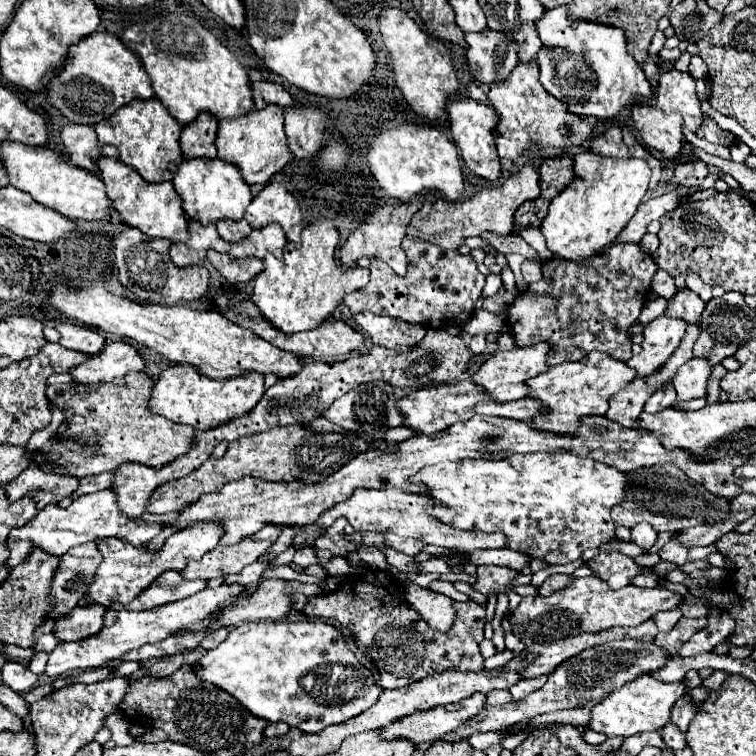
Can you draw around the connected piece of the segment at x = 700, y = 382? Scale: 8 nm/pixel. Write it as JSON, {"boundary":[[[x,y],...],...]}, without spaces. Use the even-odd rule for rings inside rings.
{"boundary":[[[691,359],[677,371],[673,385],[677,389],[677,401],[691,401],[705,397],[707,377],[711,373],[707,359]]]}

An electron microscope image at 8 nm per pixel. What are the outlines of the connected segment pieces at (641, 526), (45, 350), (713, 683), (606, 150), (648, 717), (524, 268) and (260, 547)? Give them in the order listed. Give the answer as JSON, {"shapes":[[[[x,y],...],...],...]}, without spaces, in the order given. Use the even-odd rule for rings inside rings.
{"shapes":[[[[639,523],[631,529],[631,541],[643,549],[649,549],[655,545],[655,539],[658,538],[658,533],[653,531],[653,528],[648,523]]],[[[45,343],[41,347],[41,353],[45,357],[49,357],[49,363],[53,365],[53,371],[55,373],[67,373],[71,367],[83,363],[89,355],[85,353],[77,353],[77,351],[71,351],[71,349],[65,349],[61,347],[59,343]]],[[[713,671],[713,675],[703,681],[703,685],[705,685],[707,689],[711,689],[711,691],[717,691],[727,677],[729,677],[729,673],[725,673],[725,671]]],[[[611,127],[601,137],[595,137],[589,143],[589,149],[591,149],[591,153],[597,153],[601,157],[627,159],[627,147],[625,147],[625,143],[621,139],[621,129],[619,127]]],[[[641,675],[591,707],[589,729],[607,737],[631,737],[645,731],[659,731],[669,721],[669,711],[685,689],[685,683],[663,683],[649,675]]],[[[525,261],[521,265],[521,273],[523,273],[523,279],[527,283],[535,283],[539,281],[543,275],[541,275],[541,263],[539,261]]],[[[265,525],[257,533],[243,537],[235,545],[217,545],[213,551],[205,553],[201,561],[189,563],[181,577],[185,579],[215,579],[229,573],[239,573],[245,565],[253,563],[259,555],[263,555],[279,537],[277,525]]]]}

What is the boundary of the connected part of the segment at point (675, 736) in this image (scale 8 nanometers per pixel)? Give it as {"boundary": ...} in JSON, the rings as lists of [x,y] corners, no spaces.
{"boundary":[[[667,723],[661,731],[663,741],[671,747],[671,749],[685,749],[687,741],[685,741],[685,733],[681,733],[673,723]]]}

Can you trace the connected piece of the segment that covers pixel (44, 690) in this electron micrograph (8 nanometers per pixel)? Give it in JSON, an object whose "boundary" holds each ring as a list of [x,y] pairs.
{"boundary":[[[43,683],[43,685],[35,687],[35,689],[31,689],[31,691],[24,696],[24,699],[27,703],[33,704],[36,701],[47,697],[51,691],[53,691],[51,685],[49,685],[49,683]]]}

